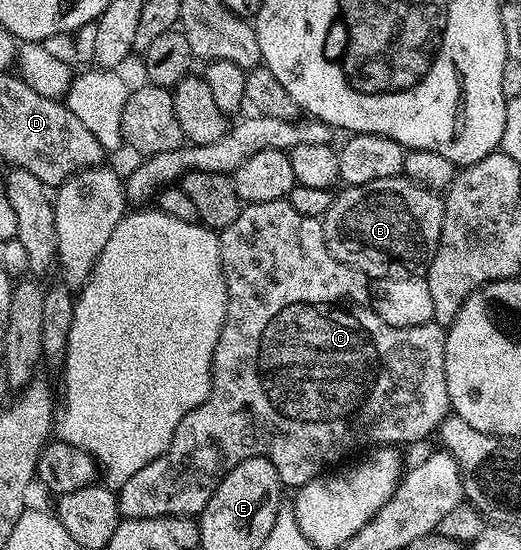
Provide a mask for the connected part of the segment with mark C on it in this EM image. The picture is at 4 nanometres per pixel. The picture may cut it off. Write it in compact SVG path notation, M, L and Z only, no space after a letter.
M286 200L250 202L241 209L234 224L219 231L218 237L222 272L228 289L228 316L224 319L224 327L218 336L218 344L212 357L212 391L204 395L204 402L198 404L198 408L182 416L182 424L178 424L168 451L150 464L146 464L146 468L138 468L138 472L134 472L134 476L130 476L130 480L126 480L126 484L119 487L120 513L124 518L198 516L206 508L210 496L214 496L218 484L228 475L230 468L234 468L242 460L251 458L270 460L285 487L299 488L310 480L319 478L329 468L335 467L339 463L336 461L346 457L351 450L363 451L365 448L400 444L396 442L420 442L431 434L433 437L434 431L437 431L445 418L449 417L445 327L440 326L435 320L410 328L394 328L394 324L386 324L386 320L382 320L382 316L374 312L372 301L368 298L369 279L353 266L348 266L335 258L330 248L326 248L324 224L321 219L302 216L302 212L296 211Z

